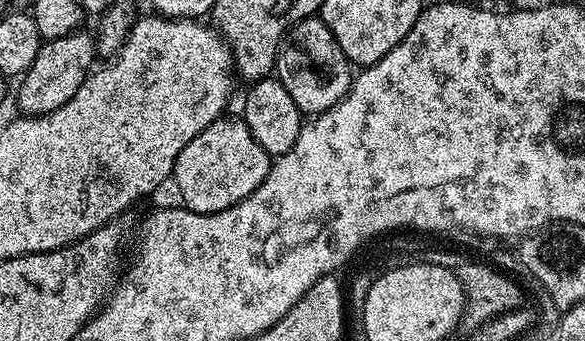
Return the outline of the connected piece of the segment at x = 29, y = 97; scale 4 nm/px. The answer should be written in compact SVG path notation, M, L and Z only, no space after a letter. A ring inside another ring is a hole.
M85 30L44 41L39 54L35 54L35 62L31 62L28 72L20 77L18 84L21 85L17 88L17 104L22 108L20 111L30 116L40 116L43 112L59 110L59 106L71 102L94 67L93 60L97 59L94 37L90 33L88 36Z

